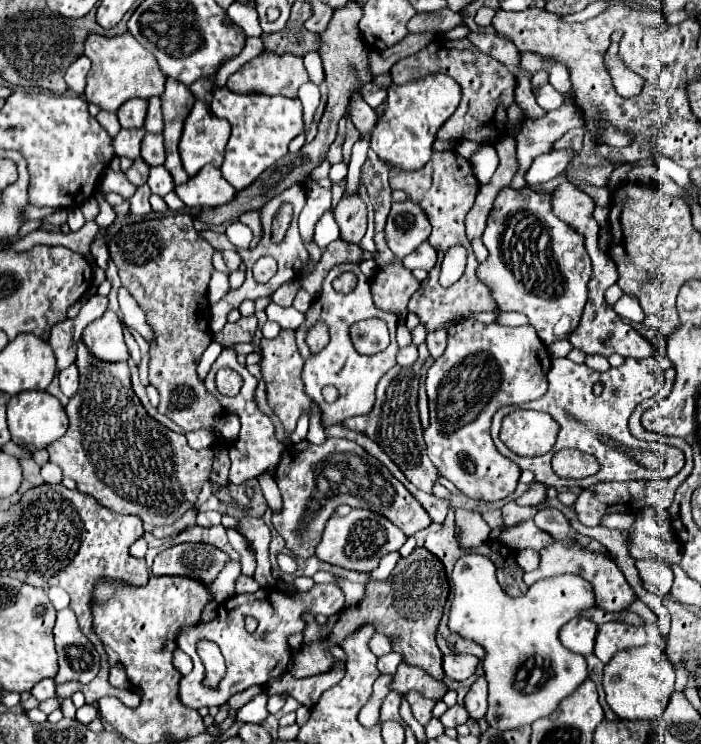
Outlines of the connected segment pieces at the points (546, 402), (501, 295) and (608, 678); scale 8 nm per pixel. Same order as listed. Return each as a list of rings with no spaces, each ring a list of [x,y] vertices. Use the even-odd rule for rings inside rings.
[[[556,358],[552,360],[552,366],[550,366],[550,372],[548,372],[548,392],[538,398],[538,400],[524,403],[521,406],[506,406],[502,410],[498,410],[492,418],[492,440],[498,448],[500,454],[504,454],[506,458],[510,458],[512,462],[516,462],[522,470],[530,470],[534,472],[536,480],[542,482],[542,484],[548,484],[548,486],[578,486],[578,488],[588,488],[592,484],[598,484],[598,482],[610,482],[610,480],[618,480],[618,482],[626,482],[626,480],[668,480],[672,476],[676,476],[682,466],[684,466],[684,454],[678,450],[678,448],[664,448],[662,444],[658,444],[658,452],[664,454],[668,458],[668,464],[666,468],[662,470],[646,470],[642,466],[638,466],[632,458],[608,448],[606,444],[602,444],[598,440],[596,434],[608,434],[612,438],[616,438],[620,444],[626,444],[630,448],[646,448],[650,450],[650,444],[654,442],[644,442],[644,440],[638,440],[634,438],[630,432],[628,432],[628,418],[630,414],[634,412],[636,404],[640,404],[644,398],[652,398],[664,384],[664,378],[662,378],[662,368],[660,364],[656,362],[656,358],[642,358],[642,360],[636,360],[636,358],[626,358],[626,362],[618,368],[610,368],[606,372],[596,372],[596,370],[590,370],[586,364],[574,364],[570,362],[568,358]],[[596,384],[602,384],[602,394],[600,396],[594,396],[592,388]],[[522,408],[526,410],[535,410],[546,412],[550,414],[558,426],[560,426],[560,436],[556,438],[556,444],[554,448],[550,450],[550,454],[542,454],[538,458],[520,458],[516,456],[514,452],[510,452],[502,440],[498,438],[498,432],[500,432],[500,424],[502,424],[502,418],[506,414]],[[562,448],[578,448],[586,454],[592,454],[598,464],[600,464],[600,470],[598,474],[594,476],[588,476],[588,478],[582,478],[582,480],[570,480],[570,478],[560,478],[556,476],[552,470],[550,470],[550,460],[554,456],[554,452],[562,450]]]
[[[528,186],[522,190],[504,188],[488,216],[488,226],[482,234],[482,242],[488,248],[490,256],[478,268],[478,278],[492,288],[492,296],[498,302],[498,308],[504,312],[522,312],[528,316],[530,326],[534,326],[542,344],[552,344],[556,340],[568,338],[570,332],[578,326],[582,308],[588,298],[588,282],[592,276],[590,256],[584,248],[582,234],[570,228],[566,222],[552,214],[550,194],[536,194]]]
[[[656,644],[638,646],[618,652],[604,668],[604,692],[606,702],[620,720],[656,720],[666,710],[666,704],[674,692],[674,666],[664,650]]]

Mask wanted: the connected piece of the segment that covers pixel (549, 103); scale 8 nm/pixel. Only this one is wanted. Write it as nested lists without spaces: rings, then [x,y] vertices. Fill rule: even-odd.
[[[552,84],[538,86],[538,88],[534,88],[532,92],[534,92],[534,96],[536,96],[536,102],[538,102],[546,112],[556,110],[556,108],[560,108],[560,106],[564,104],[564,96],[562,96],[560,92],[556,92]]]

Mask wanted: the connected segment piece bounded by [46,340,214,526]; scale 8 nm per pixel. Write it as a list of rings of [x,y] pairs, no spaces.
[[[78,340],[76,366],[80,370],[80,388],[64,406],[70,426],[60,440],[46,448],[50,454],[50,462],[60,466],[62,474],[66,478],[72,478],[80,492],[94,496],[102,506],[118,514],[134,514],[142,522],[152,526],[166,526],[176,522],[186,510],[196,504],[202,484],[210,478],[214,460],[212,450],[192,450],[184,434],[176,434],[148,416],[148,412],[132,392],[130,370],[126,362],[106,364],[104,360],[94,360],[94,356],[86,352],[86,344]]]

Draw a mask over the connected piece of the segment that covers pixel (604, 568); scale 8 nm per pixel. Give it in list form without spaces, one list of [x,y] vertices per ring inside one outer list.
[[[554,540],[550,546],[542,548],[540,550],[540,566],[538,570],[534,572],[526,572],[524,574],[524,582],[528,586],[532,586],[534,582],[538,580],[544,580],[544,578],[552,578],[552,576],[560,576],[560,574],[578,574],[582,578],[586,578],[592,586],[594,586],[594,592],[596,592],[596,602],[602,610],[608,610],[608,612],[618,612],[618,610],[624,610],[630,602],[636,600],[636,594],[632,592],[632,588],[628,586],[624,574],[618,570],[618,566],[610,560],[610,558],[604,558],[604,556],[596,556],[594,552],[586,550],[578,540],[572,540],[572,544],[564,544],[560,540]]]

